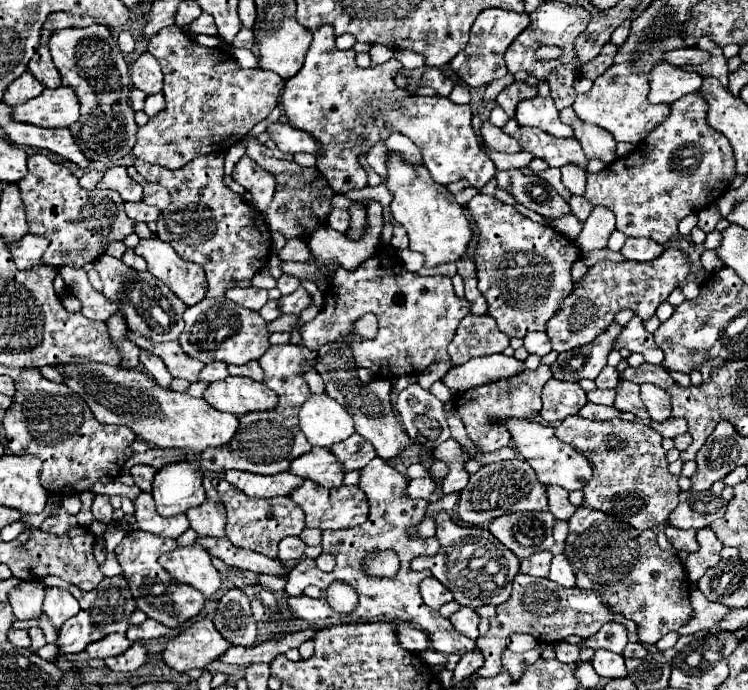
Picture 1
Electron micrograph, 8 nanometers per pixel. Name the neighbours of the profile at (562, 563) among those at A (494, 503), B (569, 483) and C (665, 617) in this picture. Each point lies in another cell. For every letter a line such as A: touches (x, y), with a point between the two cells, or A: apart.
A: apart
B: apart
C: touches (571, 567)

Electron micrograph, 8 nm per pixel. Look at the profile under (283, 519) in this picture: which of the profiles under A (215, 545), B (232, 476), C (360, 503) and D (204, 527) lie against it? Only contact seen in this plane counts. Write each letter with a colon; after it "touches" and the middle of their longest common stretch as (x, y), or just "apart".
A: touches (249, 550)
B: touches (250, 495)
C: touches (299, 507)
D: touches (226, 517)

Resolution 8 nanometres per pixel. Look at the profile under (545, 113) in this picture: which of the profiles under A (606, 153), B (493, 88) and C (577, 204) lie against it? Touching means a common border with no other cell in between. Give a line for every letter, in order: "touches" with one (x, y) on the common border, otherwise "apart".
A: touches (566, 123)
B: apart
C: apart

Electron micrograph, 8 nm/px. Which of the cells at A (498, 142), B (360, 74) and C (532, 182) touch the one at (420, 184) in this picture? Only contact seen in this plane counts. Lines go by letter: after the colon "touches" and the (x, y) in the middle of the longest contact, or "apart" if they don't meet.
A: apart
B: touches (431, 176)
C: apart

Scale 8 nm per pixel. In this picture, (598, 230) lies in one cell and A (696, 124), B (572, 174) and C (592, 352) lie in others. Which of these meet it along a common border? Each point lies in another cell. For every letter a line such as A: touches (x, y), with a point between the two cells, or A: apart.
A: touches (609, 209)
B: apart
C: apart

